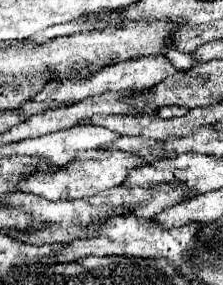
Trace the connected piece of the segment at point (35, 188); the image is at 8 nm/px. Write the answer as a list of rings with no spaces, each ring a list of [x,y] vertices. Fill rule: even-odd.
[[[92,150],[86,154],[80,154],[80,158],[76,158],[74,162],[58,168],[52,174],[34,174],[28,180],[20,182],[20,188],[24,192],[32,192],[36,196],[42,196],[46,200],[80,200],[86,196],[94,196],[100,194],[104,190],[122,186],[128,178],[128,174],[132,170],[138,170],[146,164],[152,164],[148,160],[142,160],[142,156],[134,156],[128,152],[118,152],[118,150]]]

